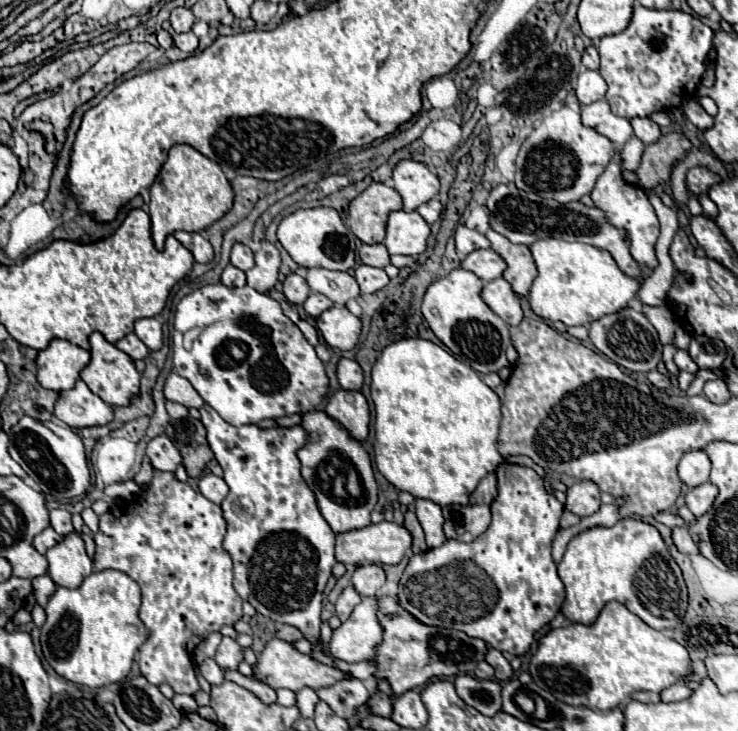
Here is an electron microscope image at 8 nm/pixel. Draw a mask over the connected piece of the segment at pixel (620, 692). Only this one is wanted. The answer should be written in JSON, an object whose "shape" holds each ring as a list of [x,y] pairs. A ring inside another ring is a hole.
{"shape":[[[610,601],[590,627],[572,623],[568,627],[552,629],[542,637],[538,651],[530,661],[530,675],[538,687],[574,707],[600,711],[626,703],[634,691],[660,693],[690,673],[692,661],[686,647],[664,637],[662,631],[648,627],[618,601]]]}

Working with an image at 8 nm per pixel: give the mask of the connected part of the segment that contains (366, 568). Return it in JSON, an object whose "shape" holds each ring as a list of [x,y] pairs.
{"shape":[[[362,565],[354,571],[352,575],[352,583],[354,583],[354,589],[364,595],[364,597],[372,597],[376,595],[376,591],[384,585],[386,581],[386,575],[384,575],[384,569],[380,565]]]}

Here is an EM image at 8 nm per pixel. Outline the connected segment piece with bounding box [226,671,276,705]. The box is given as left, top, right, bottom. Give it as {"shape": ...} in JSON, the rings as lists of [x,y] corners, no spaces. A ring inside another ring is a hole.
{"shape":[[[226,671],[226,679],[232,681],[232,683],[236,683],[236,685],[240,685],[240,687],[244,687],[244,689],[248,689],[248,691],[254,693],[262,703],[268,703],[268,705],[270,705],[270,703],[276,701],[276,693],[274,693],[274,689],[268,687],[266,683],[262,683],[262,681],[248,679],[248,677],[240,675],[238,671]]]}

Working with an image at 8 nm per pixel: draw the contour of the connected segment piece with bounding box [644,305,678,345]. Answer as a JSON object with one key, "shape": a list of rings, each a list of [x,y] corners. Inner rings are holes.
{"shape":[[[644,305],[644,313],[650,319],[650,323],[654,325],[654,329],[658,331],[658,337],[660,337],[662,345],[672,343],[674,341],[674,331],[678,327],[674,315],[666,307],[648,307],[648,305]]]}

